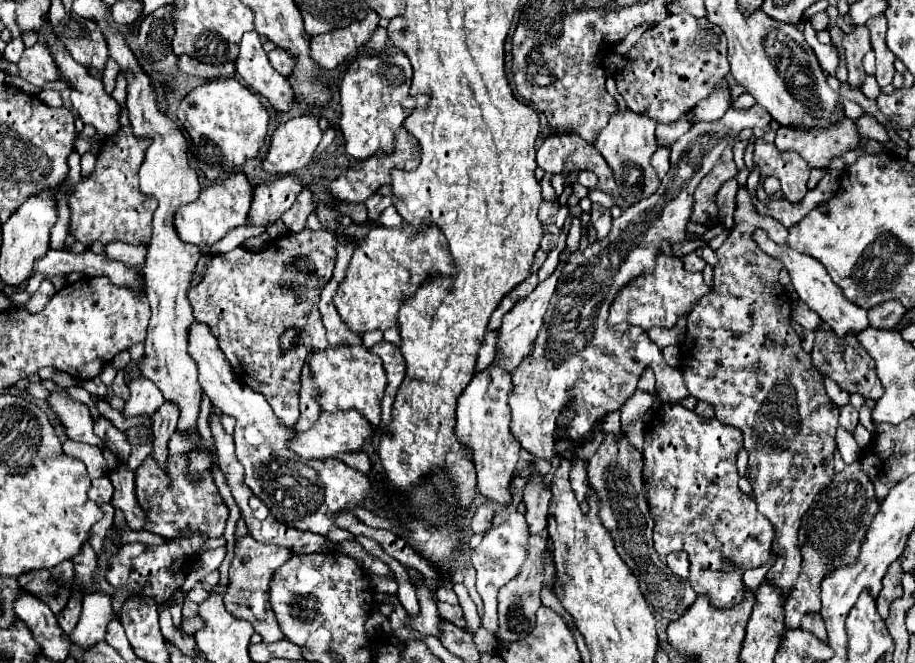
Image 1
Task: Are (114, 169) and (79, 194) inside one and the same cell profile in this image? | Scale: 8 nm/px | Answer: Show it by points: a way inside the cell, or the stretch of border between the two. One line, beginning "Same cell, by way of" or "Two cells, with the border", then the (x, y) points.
Same cell, by way of (107, 197)

